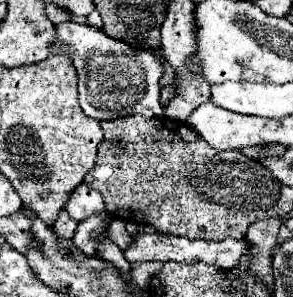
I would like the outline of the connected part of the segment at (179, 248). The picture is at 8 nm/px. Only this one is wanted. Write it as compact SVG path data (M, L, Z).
M136 234L132 244L124 250L124 258L128 262L148 262L148 260L176 260L184 264L194 264L194 262L206 262L206 264L216 264L220 268L234 268L240 258L250 254L250 246L246 238L242 240L222 240L222 242L208 242L208 240L190 240L190 238L180 238L180 236L160 236L160 234Z

